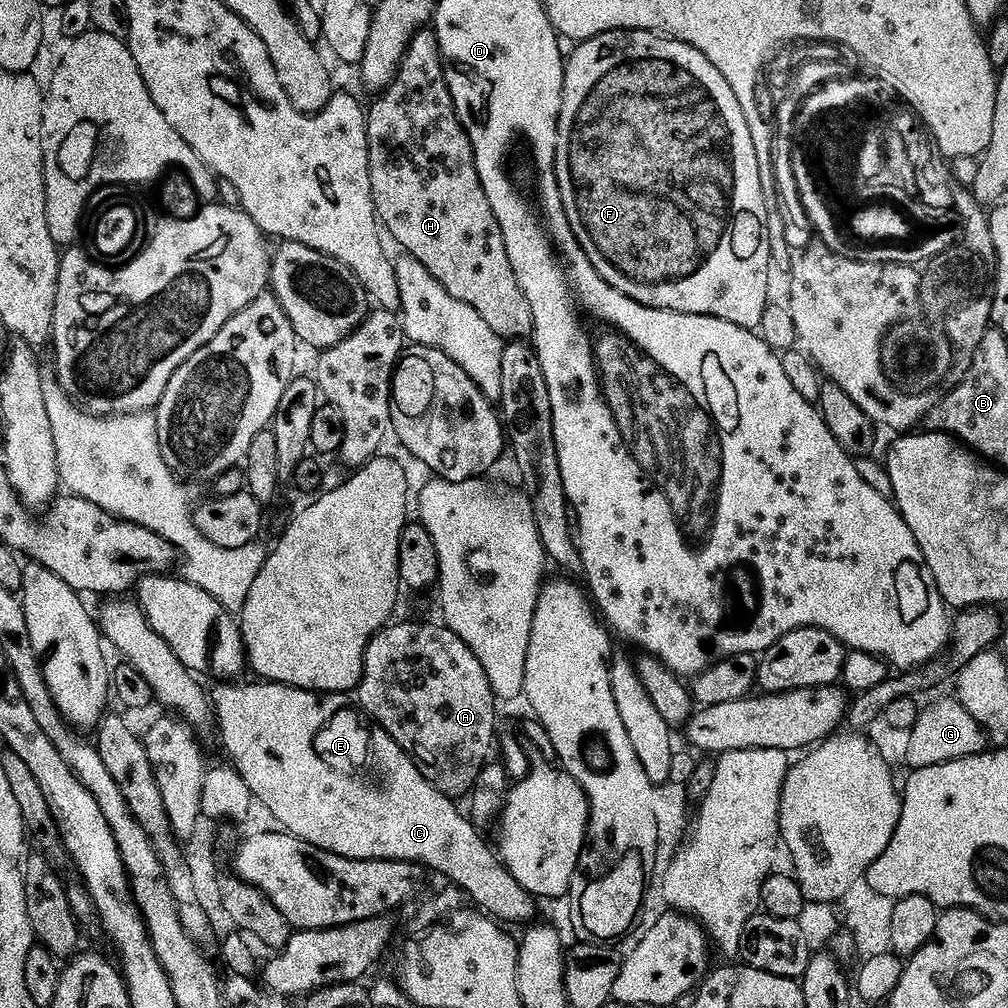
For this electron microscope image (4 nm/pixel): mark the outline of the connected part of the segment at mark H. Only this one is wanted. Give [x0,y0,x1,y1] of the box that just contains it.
[366,27,531,338]

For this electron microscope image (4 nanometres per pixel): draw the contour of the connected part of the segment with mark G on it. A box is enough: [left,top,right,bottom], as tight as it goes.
[904,700,990,769]

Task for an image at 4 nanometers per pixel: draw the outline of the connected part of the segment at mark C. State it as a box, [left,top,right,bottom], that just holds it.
[210,682,537,925]

